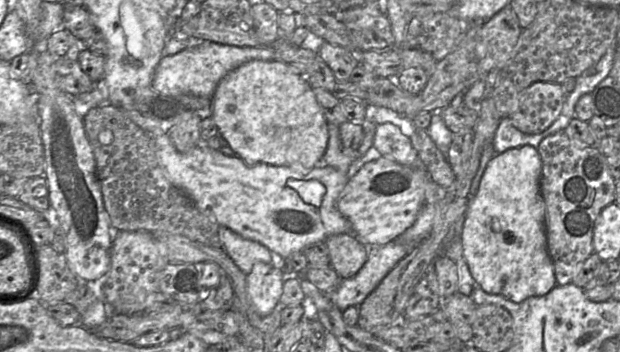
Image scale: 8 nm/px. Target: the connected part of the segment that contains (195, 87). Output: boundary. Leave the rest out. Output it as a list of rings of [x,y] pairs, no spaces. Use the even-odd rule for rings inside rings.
[[[207,41],[197,47],[163,56],[155,69],[151,87],[166,96],[192,94],[211,98],[220,80],[240,65],[251,60],[274,59],[277,57],[273,46],[237,47]]]

